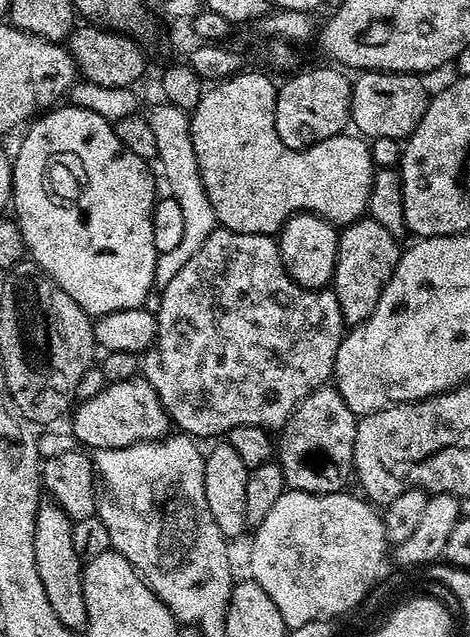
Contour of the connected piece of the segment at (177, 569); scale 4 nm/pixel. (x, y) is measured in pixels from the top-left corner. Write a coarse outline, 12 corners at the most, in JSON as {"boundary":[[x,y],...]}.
{"boundary":[[199,442],[93,450],[113,552],[172,611],[235,584]]}

